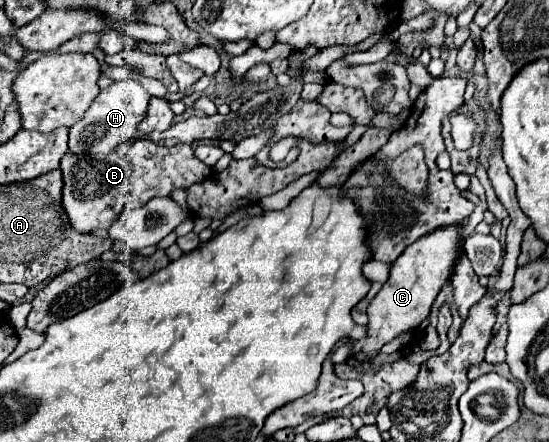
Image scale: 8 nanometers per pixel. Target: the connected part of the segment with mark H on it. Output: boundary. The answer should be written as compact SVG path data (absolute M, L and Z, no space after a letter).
M131 79L117 81L103 89L85 111L83 119L69 129L69 153L111 153L119 143L129 141L145 117L149 99L149 93Z

